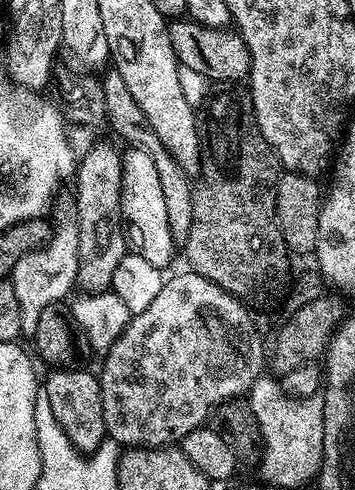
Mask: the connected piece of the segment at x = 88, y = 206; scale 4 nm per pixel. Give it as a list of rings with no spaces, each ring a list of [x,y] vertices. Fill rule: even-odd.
[[[96,144],[85,156],[79,157],[78,167],[74,173],[74,181],[76,180],[74,219],[78,226],[76,282],[85,293],[111,289],[114,269],[126,254],[126,229],[122,214],[123,169],[121,149],[116,149],[112,144]]]

